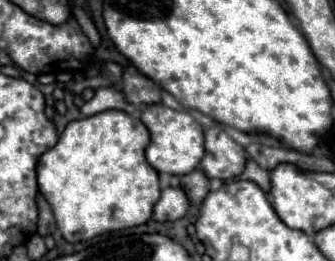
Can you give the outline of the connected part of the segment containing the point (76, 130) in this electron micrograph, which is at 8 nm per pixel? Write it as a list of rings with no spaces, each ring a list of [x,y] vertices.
[[[107,110],[89,118],[73,120],[67,124],[59,142],[49,148],[37,164],[37,182],[41,172],[41,194],[49,202],[57,228],[69,242],[83,242],[93,236],[145,224],[151,218],[153,202],[157,202],[161,188],[157,170],[145,160],[145,146],[149,144],[149,130],[139,118],[121,110]]]

